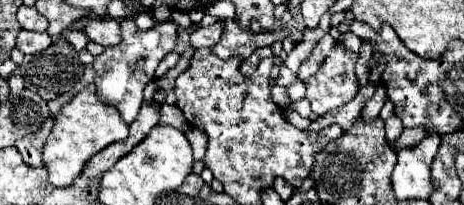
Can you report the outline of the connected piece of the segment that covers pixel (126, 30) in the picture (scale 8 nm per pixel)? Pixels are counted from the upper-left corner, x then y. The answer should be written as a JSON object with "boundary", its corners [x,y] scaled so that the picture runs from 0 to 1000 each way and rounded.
{"boundary":[[[274,88],[274,98],[261,98],[261,176],[265,176],[261,215],[226,234],[222,263],[205,273],[200,312],[183,322],[179,390],[188,410],[205,410],[213,488],[256,527],[265,585],[282,605],[295,576],[300,527],[308,507],[308,429],[321,400],[330,400],[334,332],[343,322],[351,273],[360,273],[377,234],[381,127],[369,98],[360,98],[360,107],[338,107],[325,146],[304,156],[291,127],[291,107]]]}

